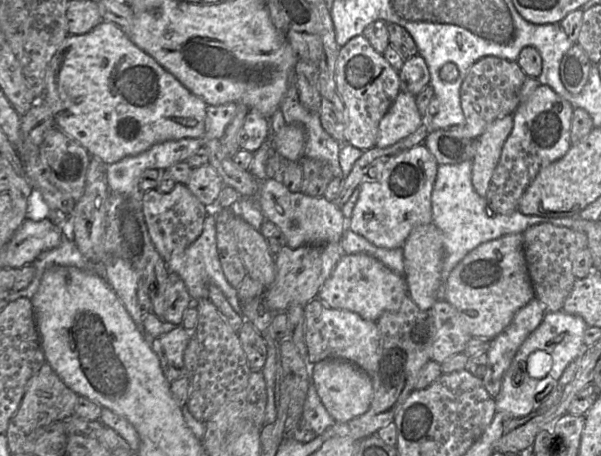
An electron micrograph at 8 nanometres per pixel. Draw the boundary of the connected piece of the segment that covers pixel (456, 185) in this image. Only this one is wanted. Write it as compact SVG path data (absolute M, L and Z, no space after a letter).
M471 160L459 164L438 165L431 202L432 222L443 235L445 251L441 284L436 293L437 301L444 298L446 281L450 272L468 253L479 245L508 234L523 234L529 227L540 223L550 223L555 226L571 228L574 220L572 217L550 218L525 215L519 210L506 215L492 214L488 210L485 197L478 195L473 187Z

